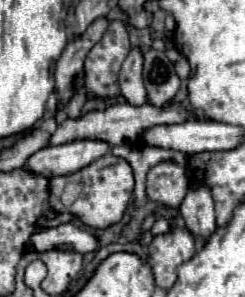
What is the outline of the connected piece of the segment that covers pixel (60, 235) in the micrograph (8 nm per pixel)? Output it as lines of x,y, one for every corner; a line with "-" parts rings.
62,223
52,229
42,229
30,237
30,243
26,245
28,251
50,251
50,249
70,249
80,255
92,253
100,247
98,235
94,235
88,229
82,229
74,223

